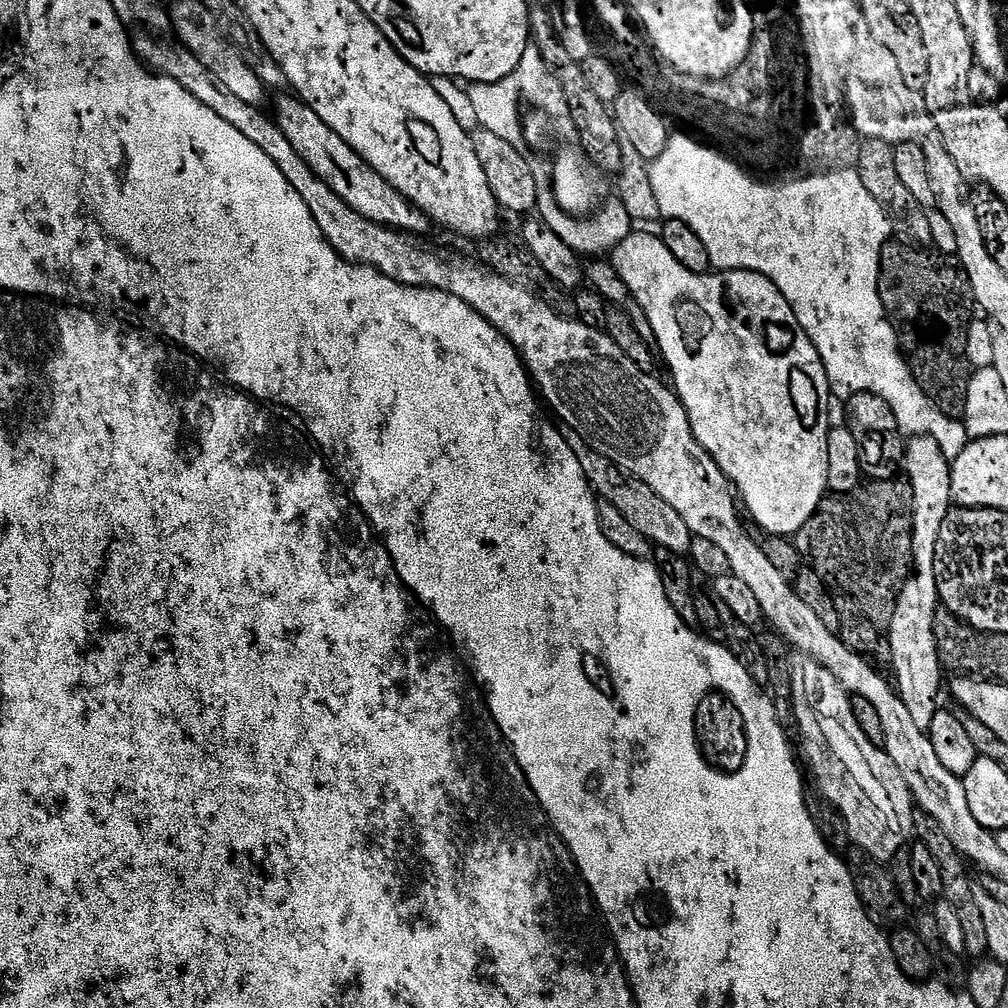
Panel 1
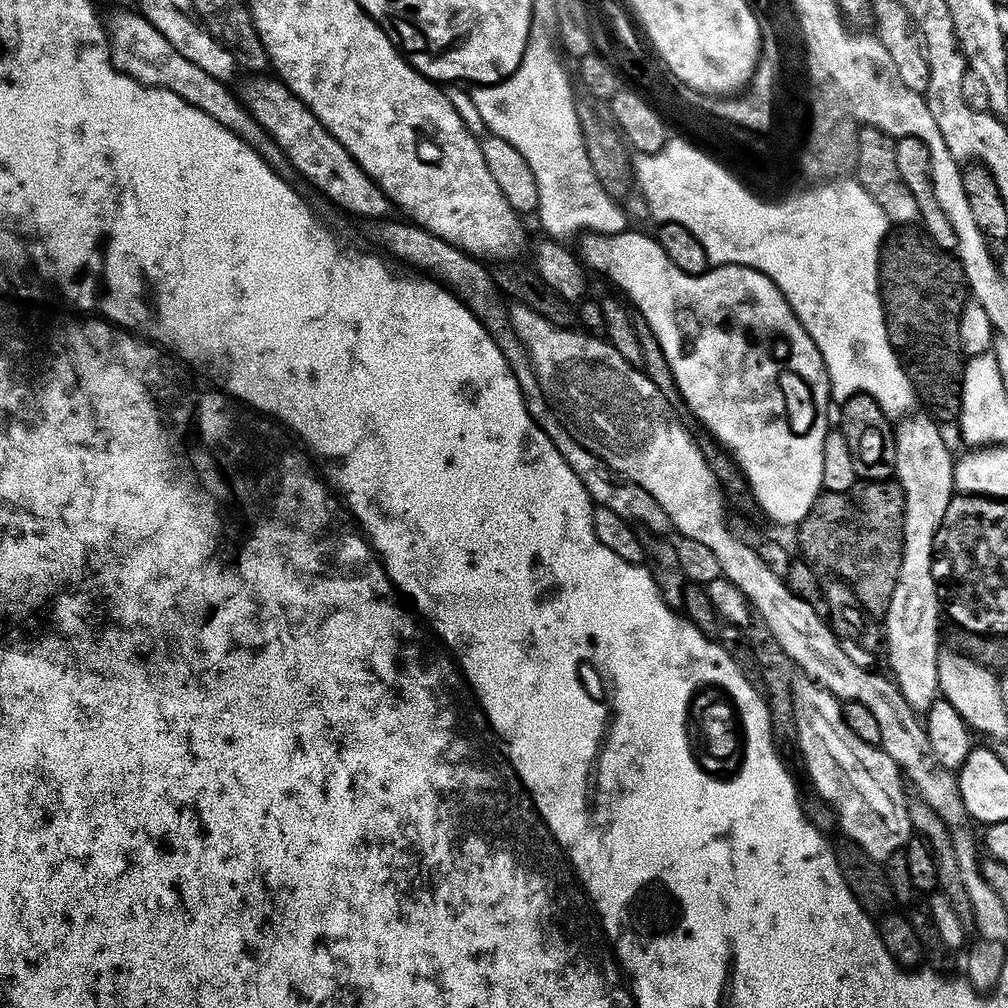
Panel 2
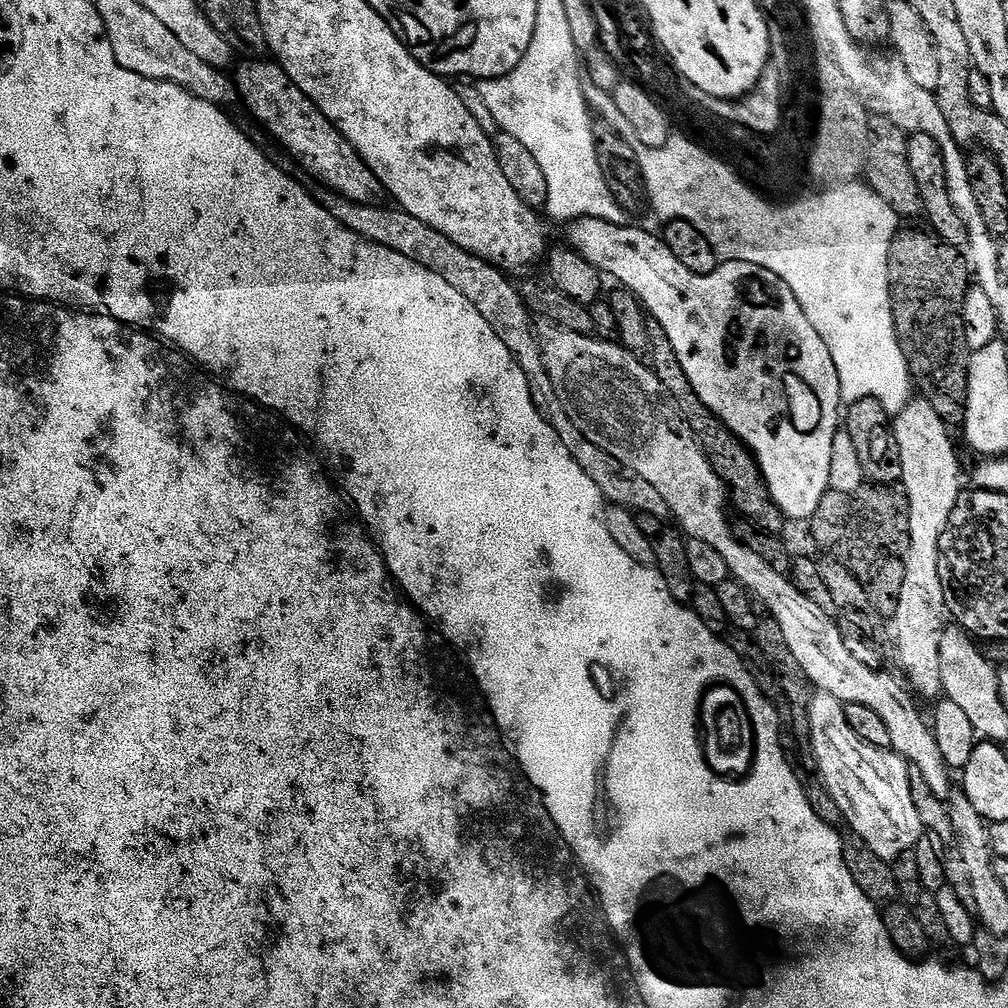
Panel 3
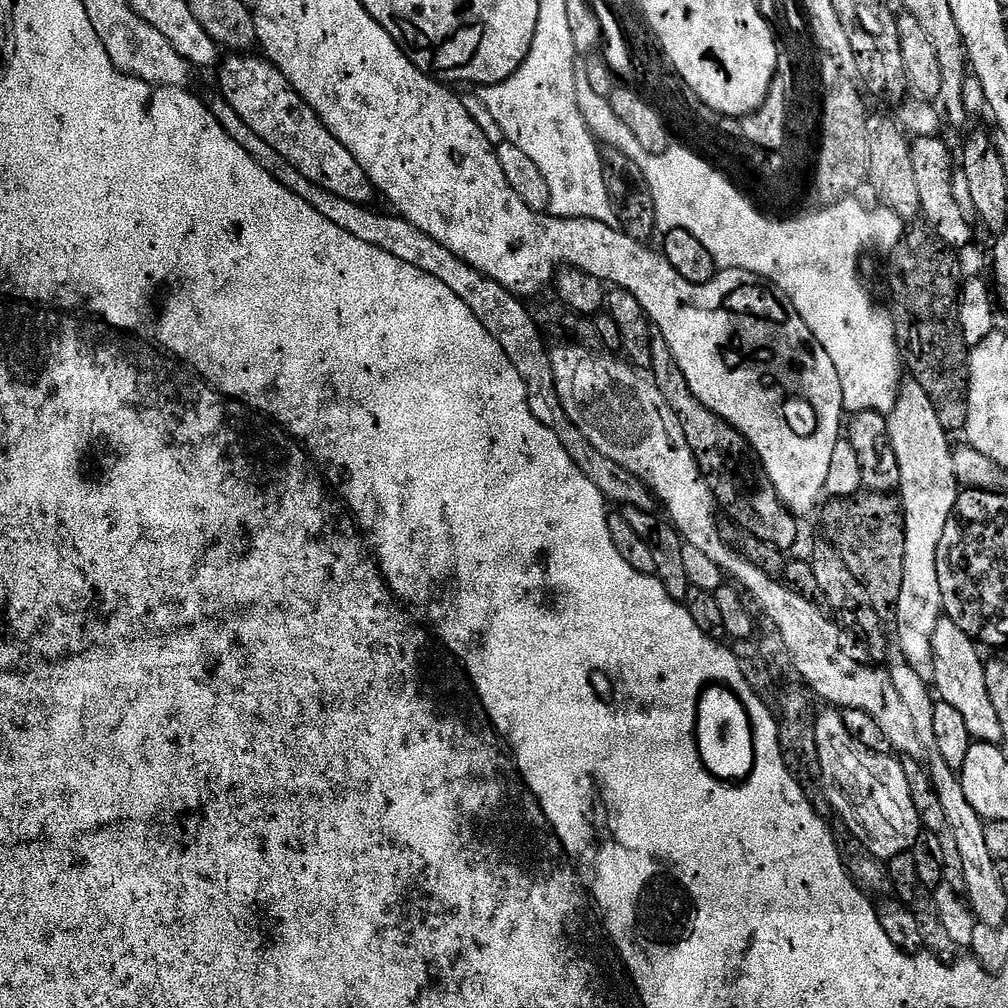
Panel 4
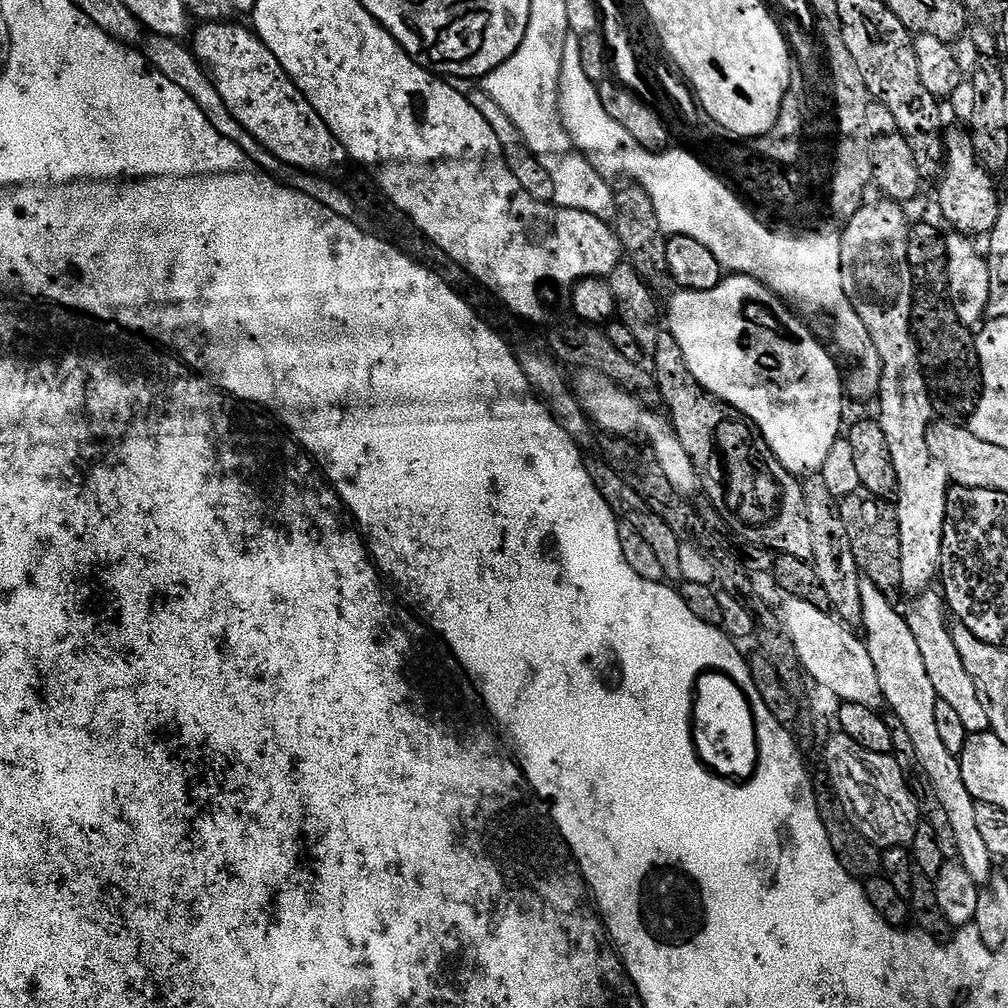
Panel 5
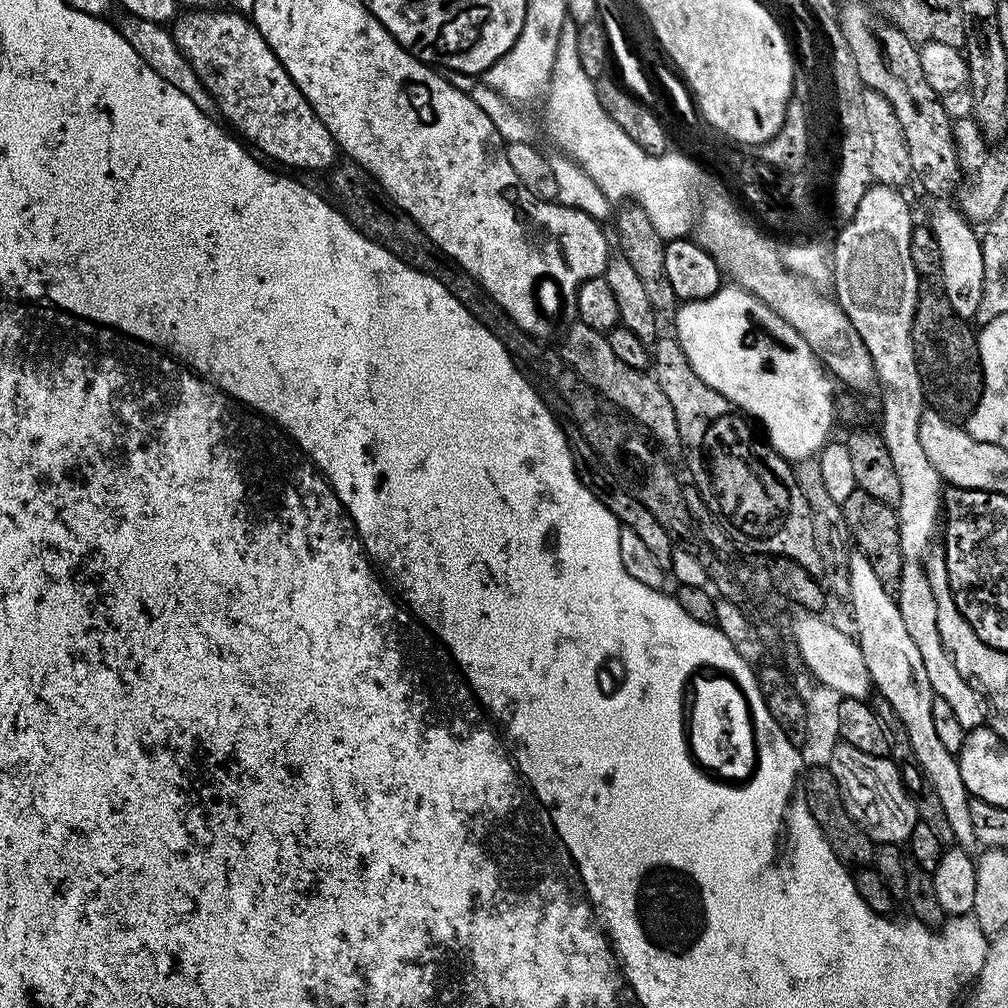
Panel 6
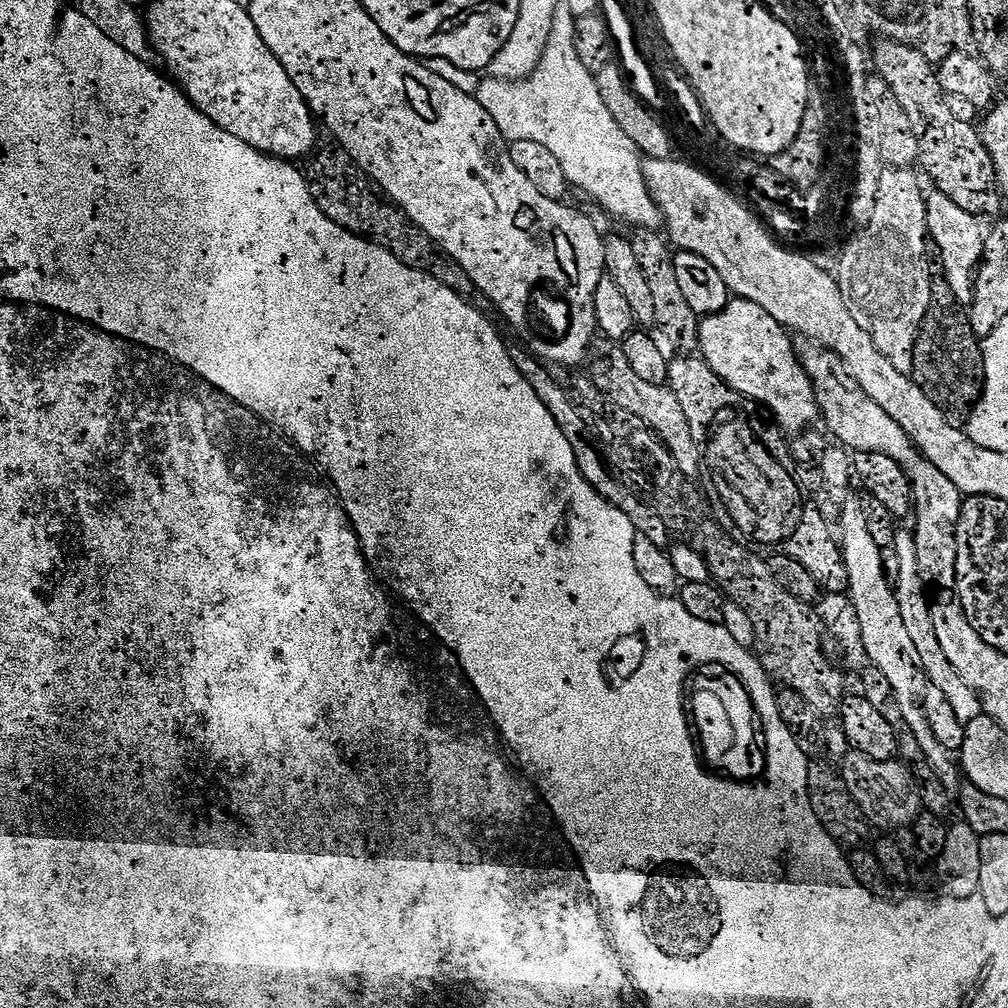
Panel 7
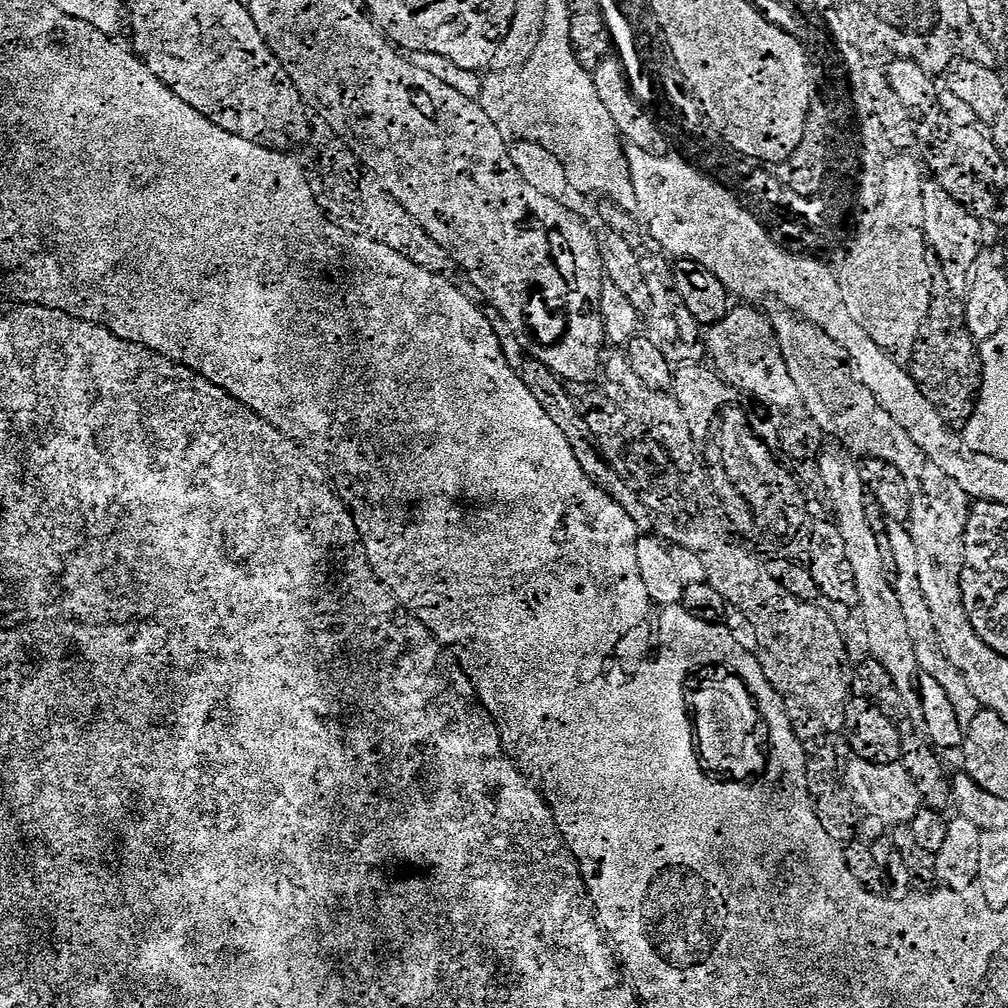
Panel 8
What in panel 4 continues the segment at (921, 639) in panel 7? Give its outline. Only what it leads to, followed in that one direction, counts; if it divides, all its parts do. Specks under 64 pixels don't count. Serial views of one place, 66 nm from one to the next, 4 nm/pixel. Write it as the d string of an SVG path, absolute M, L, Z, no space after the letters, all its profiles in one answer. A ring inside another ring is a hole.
M940 618L937 621L931 638L934 692L939 699L954 706L958 714L962 714L962 718L966 721L966 730L970 730L973 741L1000 746L1005 743L1006 737L1002 734L1002 724L998 722L998 714L990 702L984 678L985 663L980 662L975 647L977 648L977 645L972 637L967 636L952 620Z

